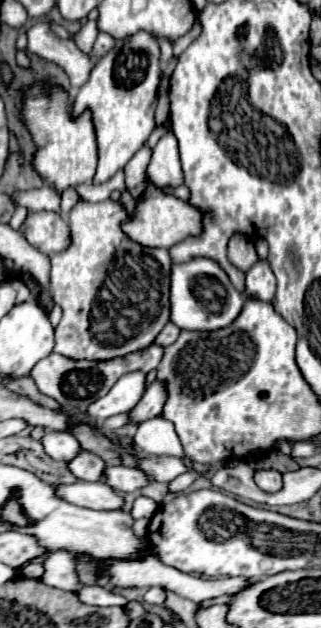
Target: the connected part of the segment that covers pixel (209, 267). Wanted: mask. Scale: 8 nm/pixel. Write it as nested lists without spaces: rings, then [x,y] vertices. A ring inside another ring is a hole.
[[[204,257],[172,267],[170,277],[170,321],[186,331],[216,331],[228,327],[242,311],[244,297],[232,287],[222,267]]]

